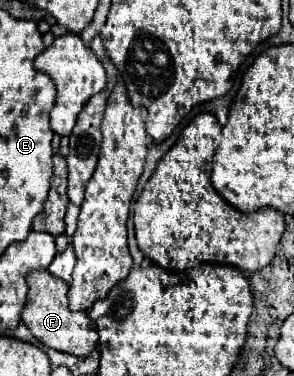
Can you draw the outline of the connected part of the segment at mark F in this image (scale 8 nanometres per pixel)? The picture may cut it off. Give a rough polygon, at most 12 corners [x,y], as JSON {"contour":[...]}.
{"contour":[[28,276],[22,322],[44,346],[88,356],[98,330],[68,308],[68,284]]}

